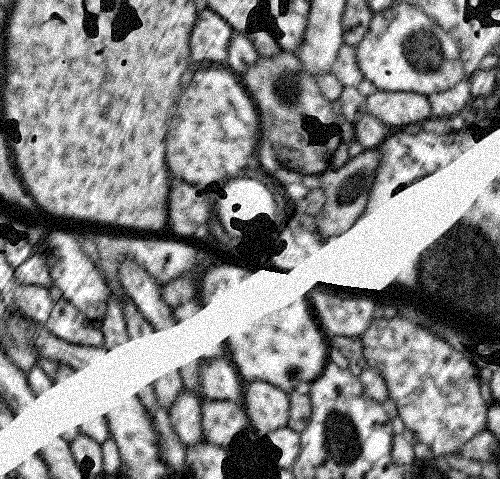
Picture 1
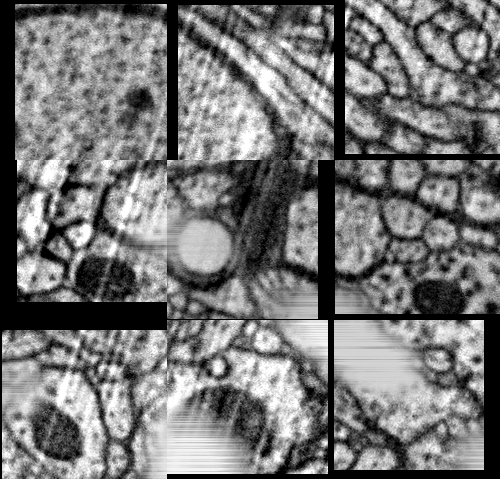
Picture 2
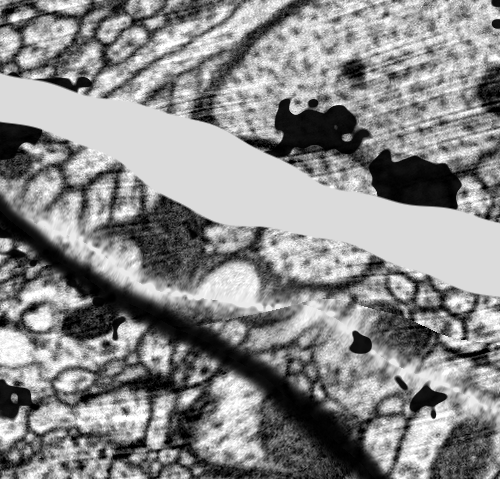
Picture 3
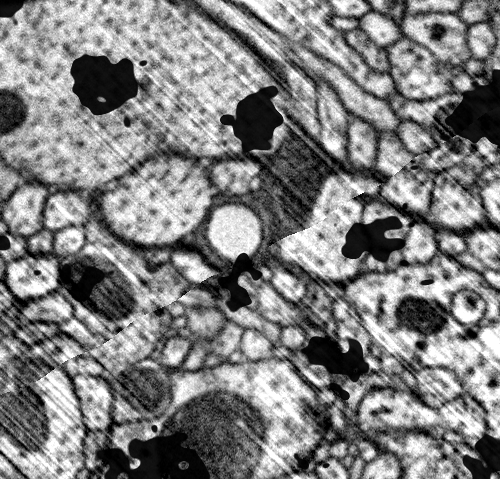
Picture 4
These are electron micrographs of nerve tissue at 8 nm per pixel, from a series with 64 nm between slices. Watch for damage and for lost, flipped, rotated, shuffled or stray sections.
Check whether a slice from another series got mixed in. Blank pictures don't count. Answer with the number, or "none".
none

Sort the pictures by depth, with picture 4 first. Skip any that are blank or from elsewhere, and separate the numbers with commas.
4, 3, 2, 1

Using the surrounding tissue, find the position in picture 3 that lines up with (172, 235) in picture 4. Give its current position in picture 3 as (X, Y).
(302, 273)

